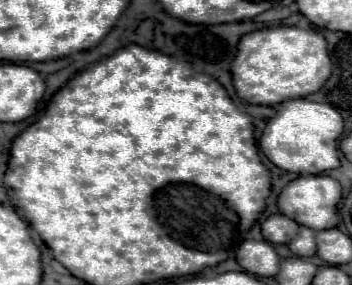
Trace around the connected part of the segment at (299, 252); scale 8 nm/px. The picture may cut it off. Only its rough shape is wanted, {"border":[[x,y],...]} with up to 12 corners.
{"border":[[303,226],[289,242],[289,250],[301,258],[315,256],[315,232]]}

